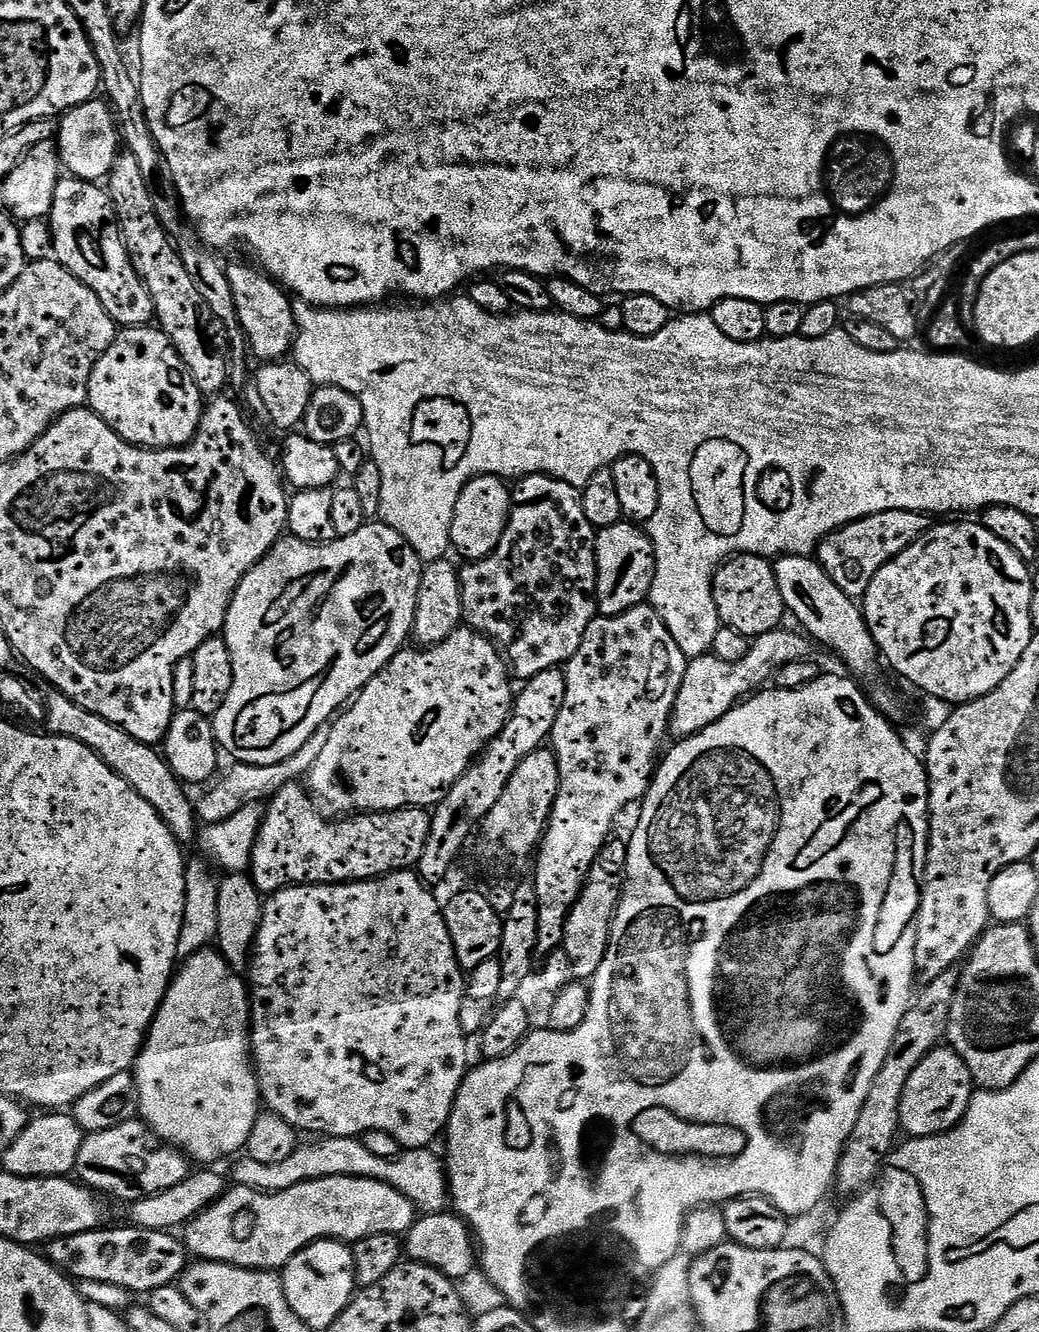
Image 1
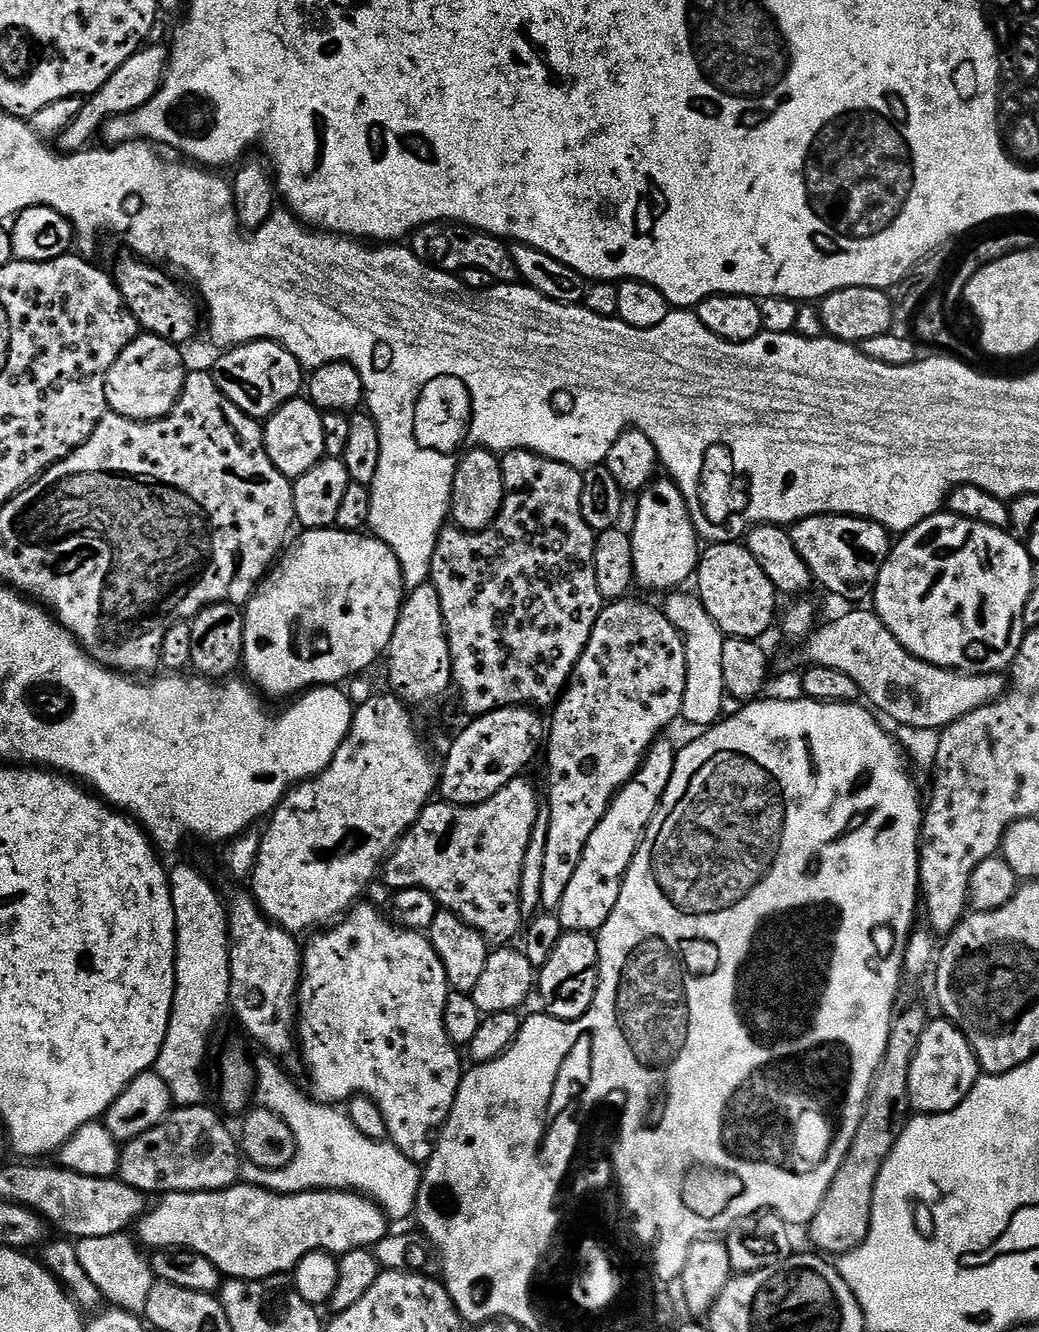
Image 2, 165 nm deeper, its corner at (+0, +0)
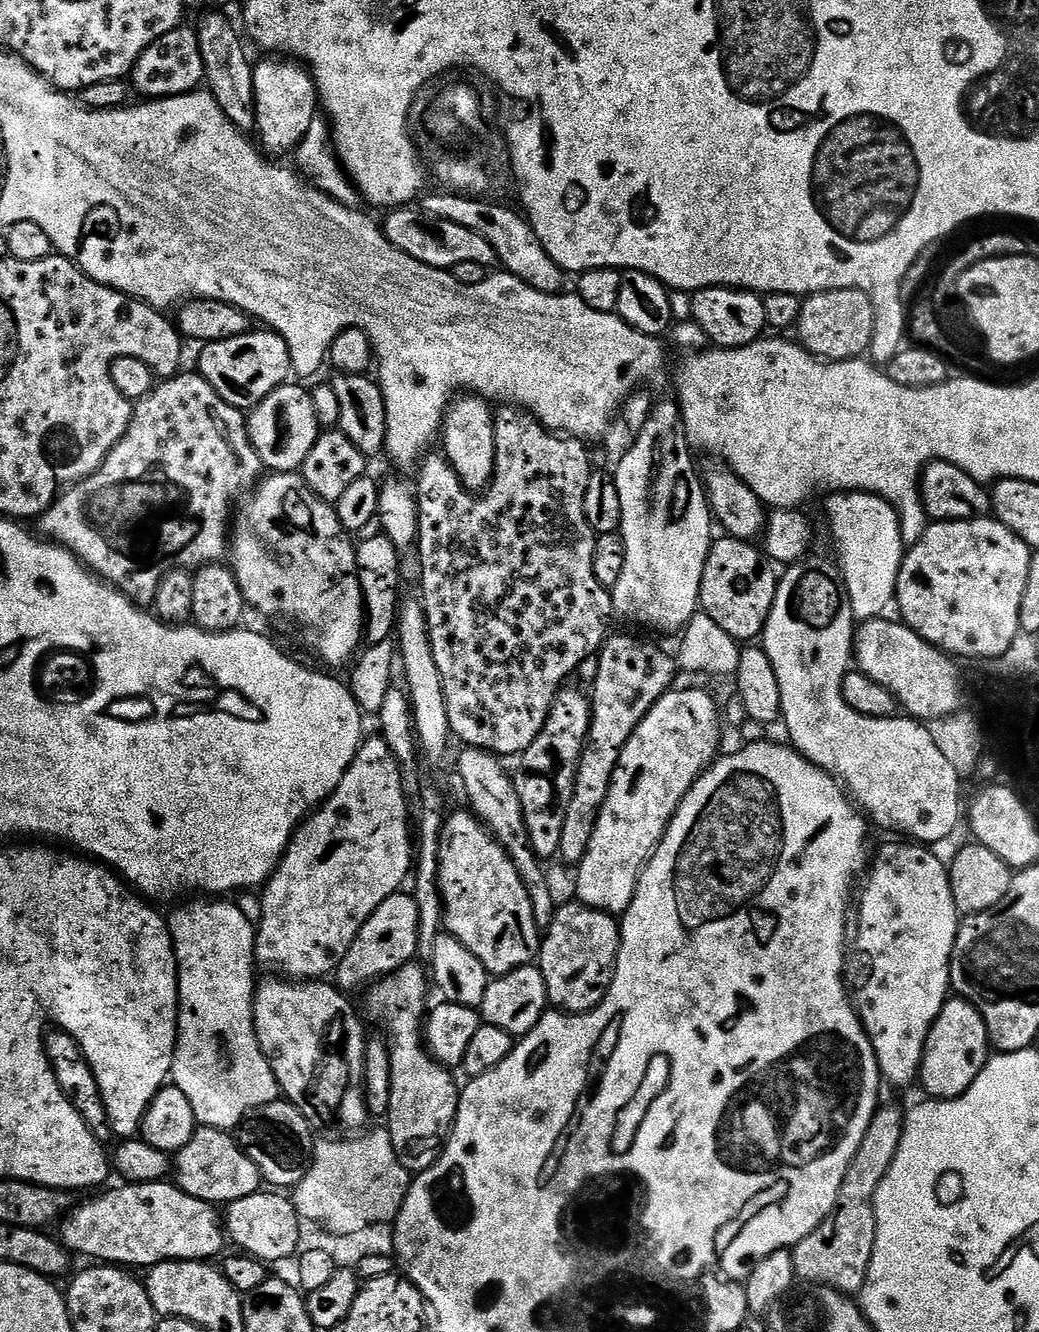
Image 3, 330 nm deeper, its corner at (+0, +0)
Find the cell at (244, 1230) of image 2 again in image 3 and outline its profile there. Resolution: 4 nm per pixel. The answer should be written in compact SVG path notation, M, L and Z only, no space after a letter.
M155 1180L149 1184L129 1184L124 1182L119 1186L121 1188L112 1188L109 1190L109 1192L101 1191L99 1194L96 1194L101 1194L101 1196L96 1196L93 1198L93 1200L88 1200L85 1202L85 1204L78 1205L77 1208L75 1205L75 1207L73 1207L71 1211L69 1211L67 1215L65 1215L63 1219L59 1221L58 1227L60 1227L60 1232L58 1231L58 1239L60 1243L68 1249L69 1253L76 1254L76 1251L80 1251L84 1256L93 1256L93 1258L96 1259L93 1261L103 1262L108 1266L127 1266L132 1270L137 1270L136 1268L147 1270L149 1268L153 1268L155 1264L161 1264L167 1260L202 1260L208 1262L213 1258L216 1258L212 1256L218 1255L217 1257L219 1257L221 1253L225 1251L223 1248L224 1244L226 1245L226 1228L222 1223L221 1213L219 1216L219 1214L216 1213L219 1211L217 1211L213 1205L205 1202L205 1200L199 1200L190 1194L186 1194L182 1191L182 1189L176 1187L175 1183L172 1182L161 1182L159 1180Z

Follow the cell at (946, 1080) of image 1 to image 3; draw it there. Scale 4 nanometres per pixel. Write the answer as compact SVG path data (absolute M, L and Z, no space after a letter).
M950 998L942 1006L926 1038L918 1077L919 1087L924 1087L925 1097L953 1100L972 1085L974 1078L978 1078L980 1071L988 1065L989 1059L988 1031L986 1022L982 1022L982 1014L978 1014L978 1010L970 1002Z

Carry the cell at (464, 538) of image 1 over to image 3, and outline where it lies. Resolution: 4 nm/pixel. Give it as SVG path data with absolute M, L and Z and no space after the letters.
M460 394L451 401L444 413L442 425L443 455L448 458L448 465L458 474L469 492L476 494L492 483L494 470L494 412L489 401L476 394Z

